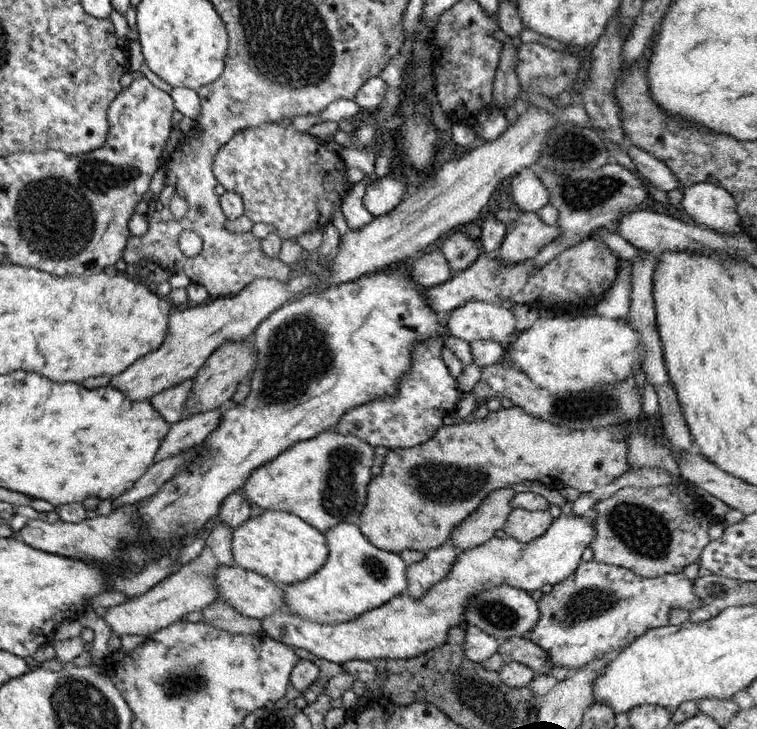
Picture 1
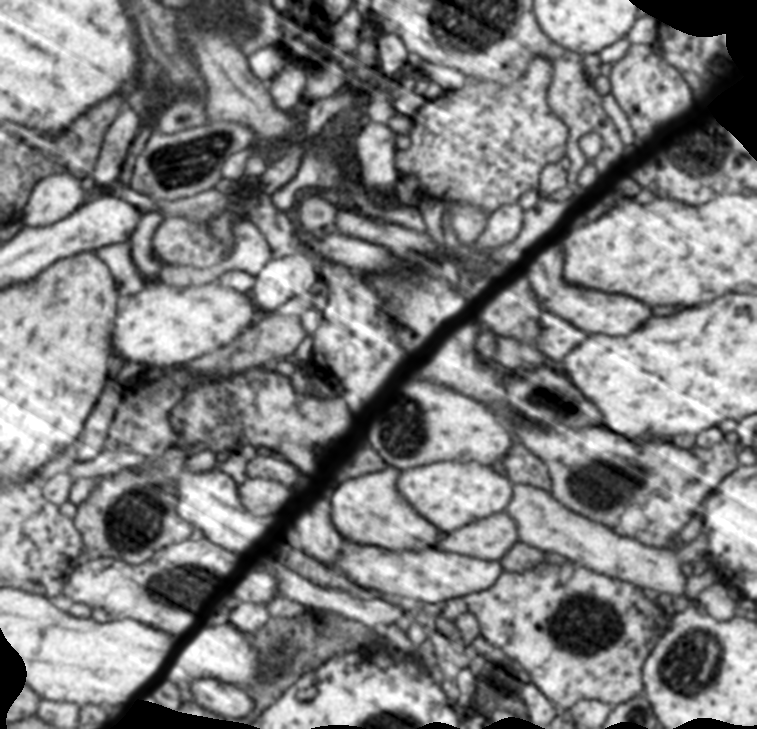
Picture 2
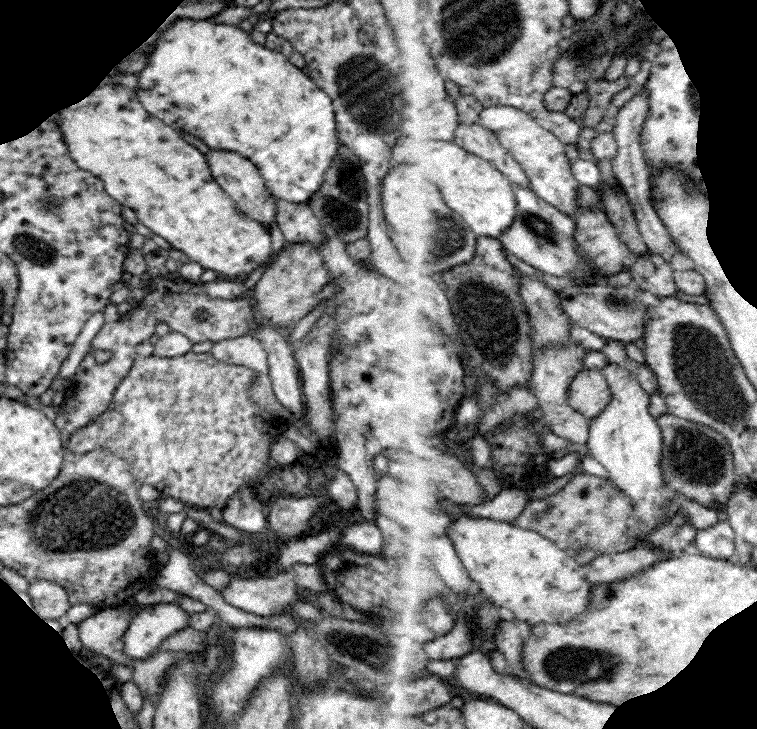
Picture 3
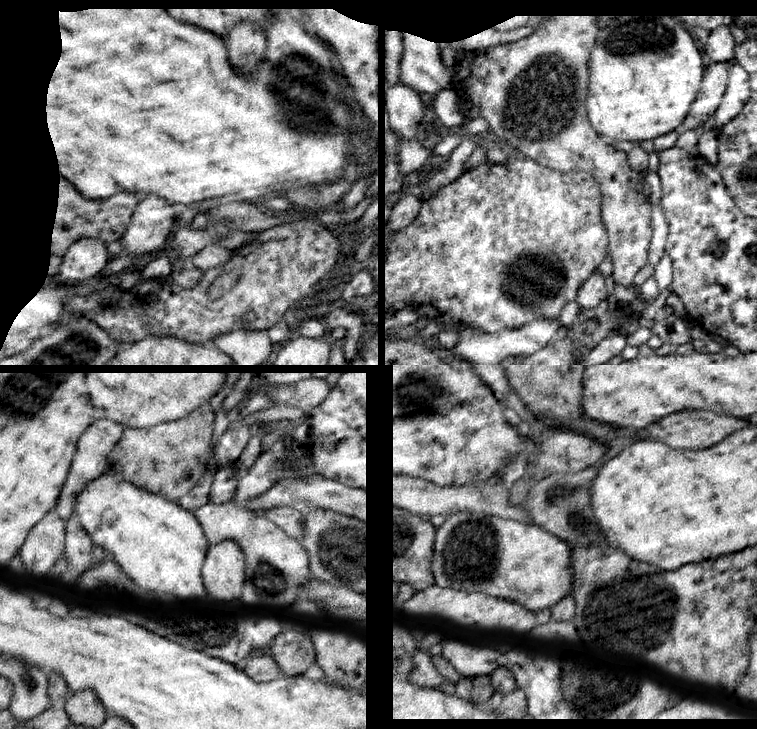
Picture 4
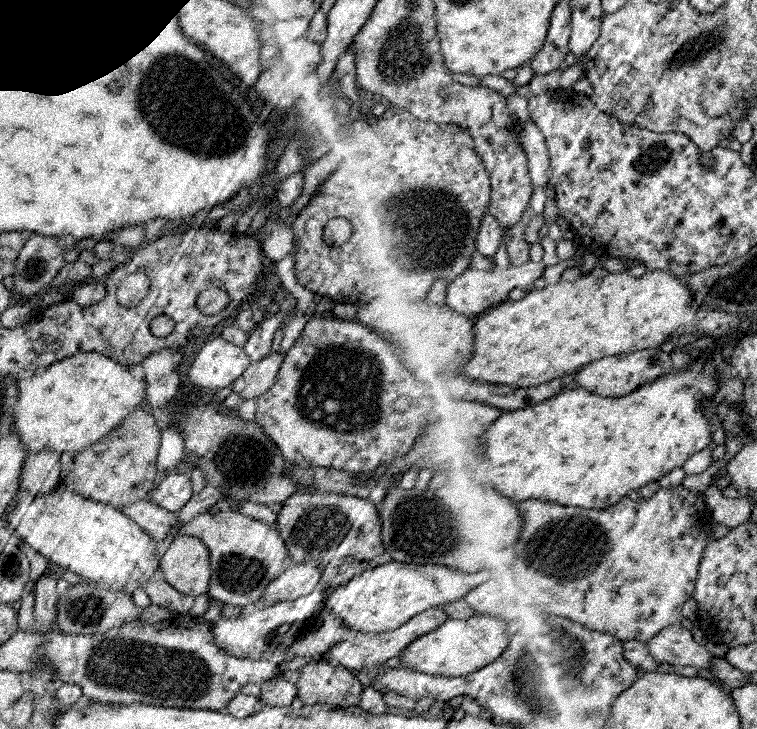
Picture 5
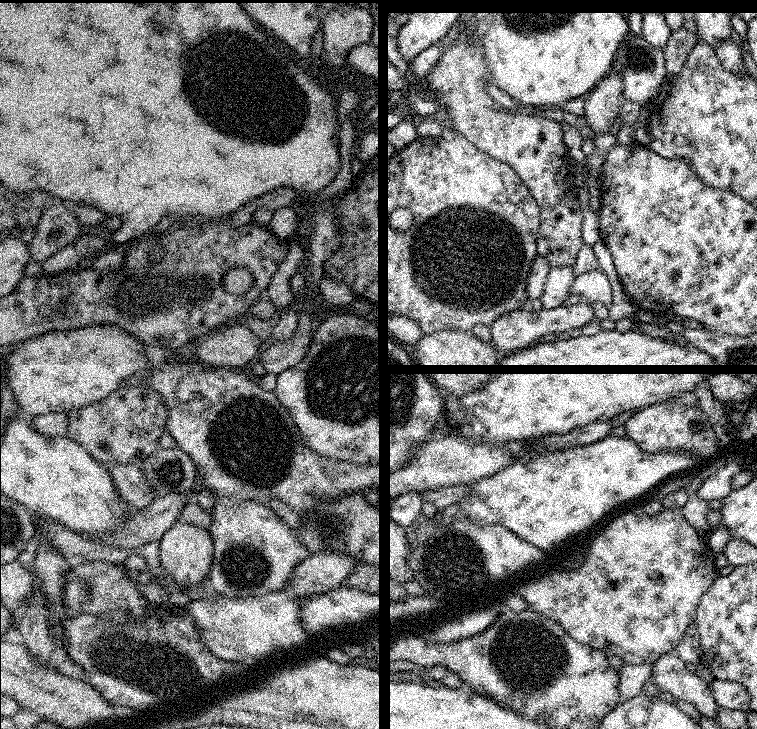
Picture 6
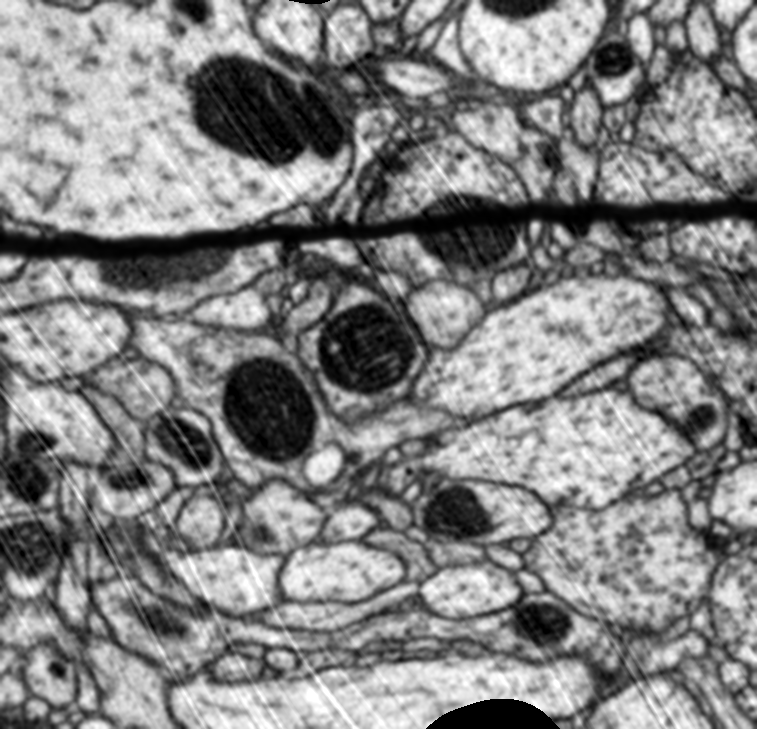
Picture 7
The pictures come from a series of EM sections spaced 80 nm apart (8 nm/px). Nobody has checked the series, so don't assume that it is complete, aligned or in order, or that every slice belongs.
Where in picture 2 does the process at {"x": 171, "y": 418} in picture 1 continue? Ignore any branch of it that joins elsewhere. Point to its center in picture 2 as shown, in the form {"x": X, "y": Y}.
{"x": 560, "y": 338}

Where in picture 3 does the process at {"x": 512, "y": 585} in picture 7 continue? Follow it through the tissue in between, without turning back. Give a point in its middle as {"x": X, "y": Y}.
{"x": 538, "y": 149}

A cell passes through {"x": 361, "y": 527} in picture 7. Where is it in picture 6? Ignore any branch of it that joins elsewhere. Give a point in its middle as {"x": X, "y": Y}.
{"x": 319, "y": 573}

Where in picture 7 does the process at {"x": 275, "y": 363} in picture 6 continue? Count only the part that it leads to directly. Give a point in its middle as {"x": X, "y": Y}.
{"x": 304, "y": 316}

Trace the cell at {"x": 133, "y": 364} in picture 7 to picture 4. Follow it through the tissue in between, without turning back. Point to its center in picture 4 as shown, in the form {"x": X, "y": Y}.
{"x": 170, "y": 460}

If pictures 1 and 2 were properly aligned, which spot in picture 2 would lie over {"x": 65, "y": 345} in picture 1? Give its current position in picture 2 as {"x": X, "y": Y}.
{"x": 700, "y": 275}

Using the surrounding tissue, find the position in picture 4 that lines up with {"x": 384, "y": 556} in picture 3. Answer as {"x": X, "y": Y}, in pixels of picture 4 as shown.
{"x": 287, "y": 301}

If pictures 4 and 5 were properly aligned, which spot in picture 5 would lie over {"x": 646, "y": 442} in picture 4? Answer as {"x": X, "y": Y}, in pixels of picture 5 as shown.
{"x": 558, "y": 395}

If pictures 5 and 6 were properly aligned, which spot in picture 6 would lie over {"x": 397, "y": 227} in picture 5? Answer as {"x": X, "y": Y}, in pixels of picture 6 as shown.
{"x": 448, "y": 251}

